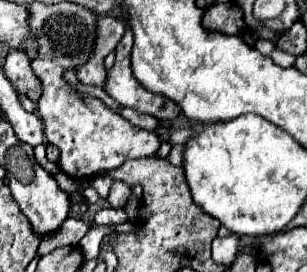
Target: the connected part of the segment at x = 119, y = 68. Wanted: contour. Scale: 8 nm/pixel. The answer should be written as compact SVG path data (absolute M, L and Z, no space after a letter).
M126 29L122 41L116 47L116 61L114 67L108 71L104 91L122 107L130 107L138 113L150 113L156 119L174 119L180 113L180 107L162 95L152 95L134 77L130 63L132 41L132 29Z

